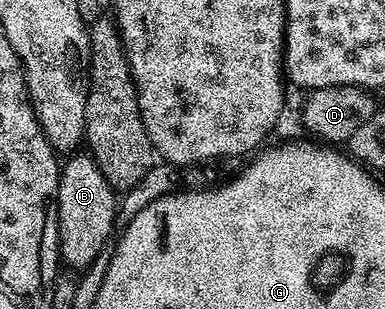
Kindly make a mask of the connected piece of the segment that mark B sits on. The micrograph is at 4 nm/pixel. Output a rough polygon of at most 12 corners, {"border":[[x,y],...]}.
{"border":[[92,155],[57,187],[59,256],[84,270],[106,251],[119,196]]}

